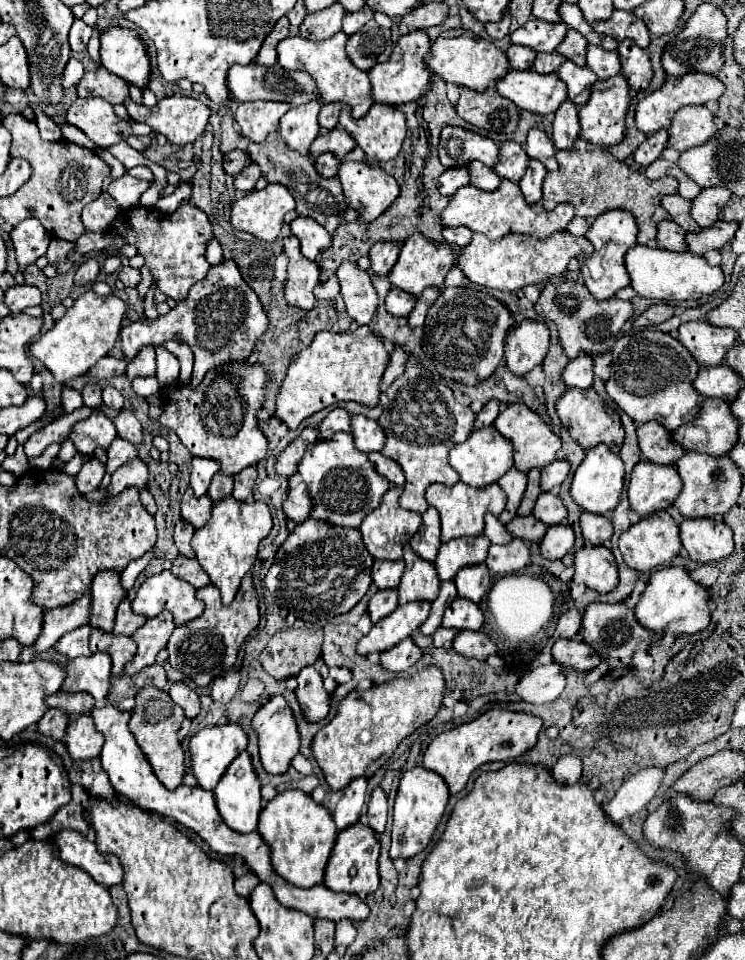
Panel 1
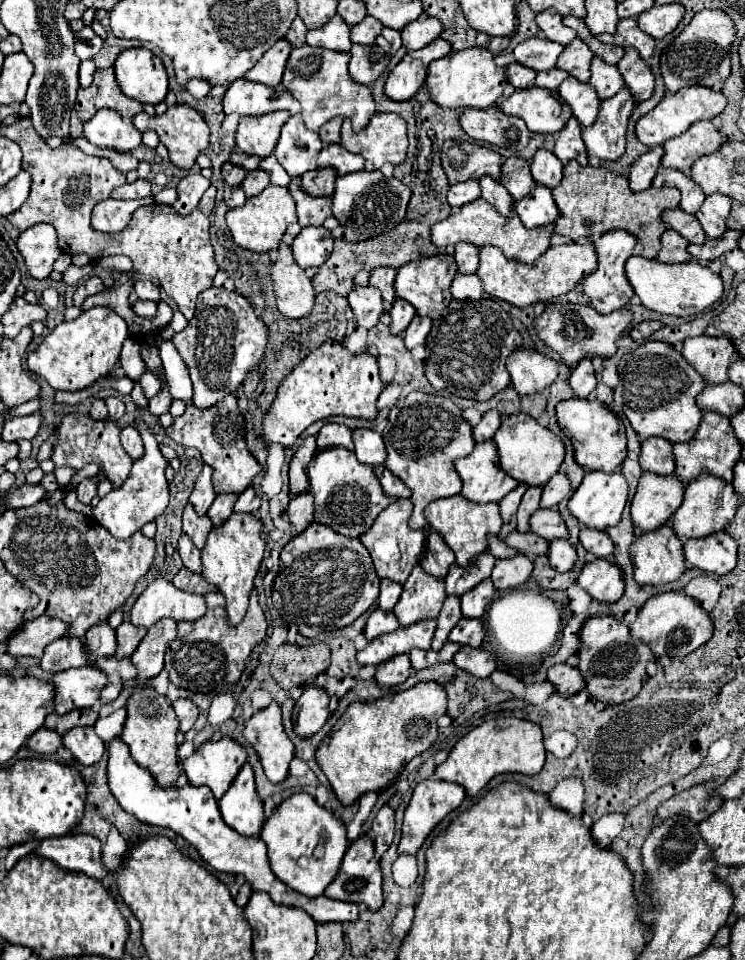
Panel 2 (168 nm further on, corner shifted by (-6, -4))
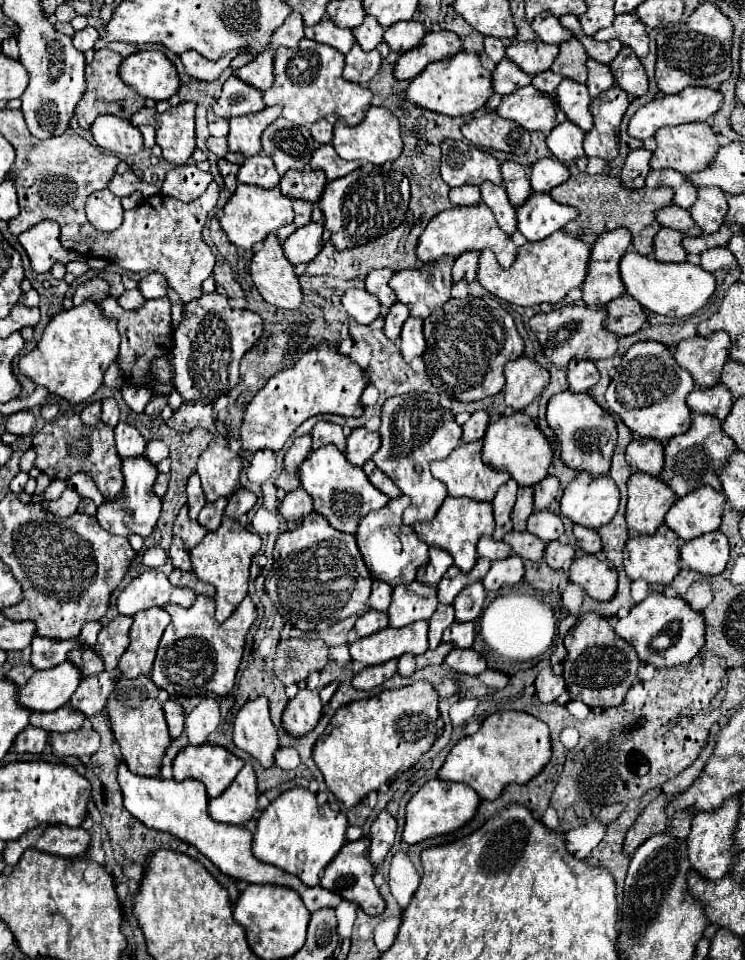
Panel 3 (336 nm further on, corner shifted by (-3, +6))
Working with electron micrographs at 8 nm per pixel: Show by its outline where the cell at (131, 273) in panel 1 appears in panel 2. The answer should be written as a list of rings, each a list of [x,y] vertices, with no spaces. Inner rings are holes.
[[[138,281],[138,283],[134,283],[134,291],[138,293],[140,299],[148,299],[148,301],[154,301],[154,303],[160,301],[160,287],[154,285],[152,281]]]

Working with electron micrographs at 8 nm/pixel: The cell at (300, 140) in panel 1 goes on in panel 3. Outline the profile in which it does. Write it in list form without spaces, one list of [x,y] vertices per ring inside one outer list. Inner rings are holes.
[[[279,117],[261,137],[263,153],[273,159],[275,169],[285,175],[289,169],[303,171],[313,151],[317,149],[315,139],[303,125],[291,125],[291,121]]]

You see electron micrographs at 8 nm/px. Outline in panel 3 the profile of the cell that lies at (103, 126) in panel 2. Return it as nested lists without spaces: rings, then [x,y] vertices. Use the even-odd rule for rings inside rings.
[[[97,117],[97,121],[91,125],[91,135],[99,147],[115,155],[133,155],[143,147],[139,129],[121,117]]]

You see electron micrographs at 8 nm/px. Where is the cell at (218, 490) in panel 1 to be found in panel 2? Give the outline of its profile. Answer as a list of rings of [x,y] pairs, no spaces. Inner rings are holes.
[[[218,495],[212,503],[212,507],[208,509],[208,517],[214,523],[214,527],[220,527],[230,515],[232,515],[232,507],[236,503],[236,495]]]

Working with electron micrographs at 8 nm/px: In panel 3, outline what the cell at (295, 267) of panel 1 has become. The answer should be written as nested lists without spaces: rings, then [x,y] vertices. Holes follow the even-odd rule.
[[[275,233],[267,235],[263,249],[253,255],[251,277],[269,305],[281,309],[299,309],[303,303],[303,291],[299,277],[295,275],[295,267],[283,255]]]

